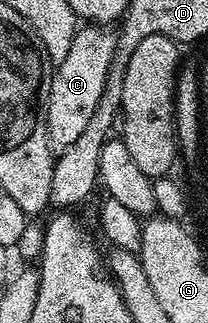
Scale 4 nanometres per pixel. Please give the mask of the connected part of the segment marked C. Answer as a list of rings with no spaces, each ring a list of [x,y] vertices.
[[[105,26],[78,27],[71,50],[67,50],[67,58],[53,69],[47,106],[47,134],[54,153],[60,154],[64,148],[71,146],[71,142],[75,142],[75,138],[79,138],[79,134],[83,134],[87,122],[91,122],[91,114],[95,114],[98,104],[106,99],[109,67],[113,64],[113,55],[119,52],[118,37],[114,33],[112,36],[109,31]]]

